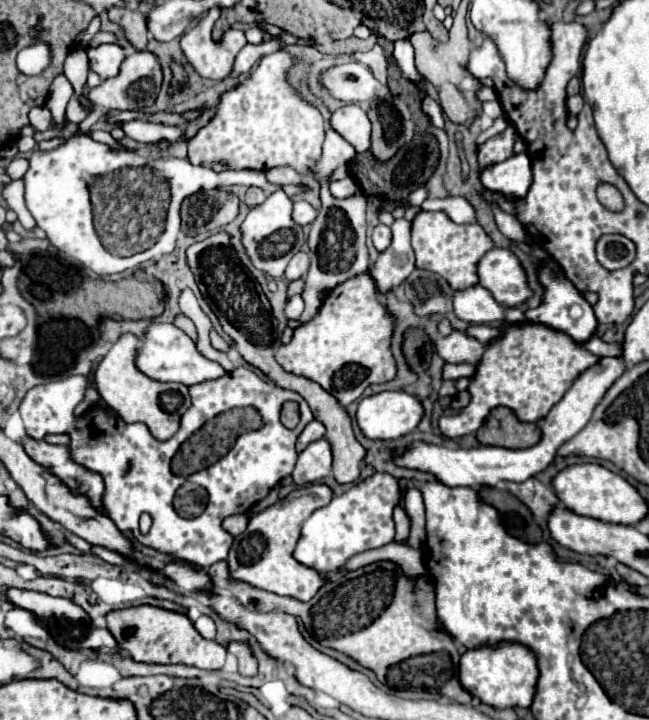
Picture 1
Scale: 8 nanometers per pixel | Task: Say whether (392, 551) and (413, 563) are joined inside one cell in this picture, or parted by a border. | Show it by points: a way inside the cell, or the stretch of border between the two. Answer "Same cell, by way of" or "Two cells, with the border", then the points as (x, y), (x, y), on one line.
Same cell, by way of (402, 556)

